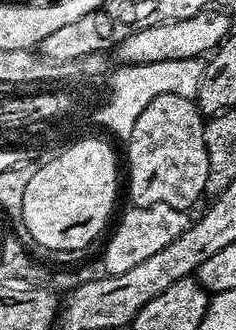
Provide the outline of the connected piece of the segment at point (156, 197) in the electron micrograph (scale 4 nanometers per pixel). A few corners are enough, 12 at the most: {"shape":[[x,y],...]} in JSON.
{"shape":[[160,94],[125,141],[133,207],[190,210],[208,146],[193,99]]}

